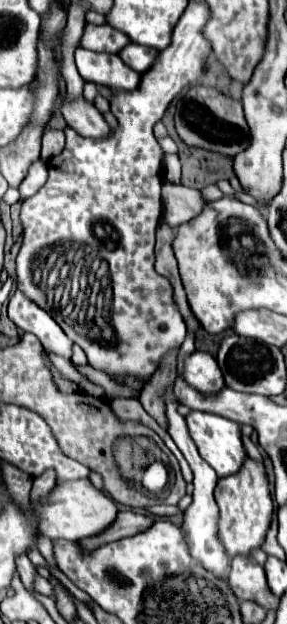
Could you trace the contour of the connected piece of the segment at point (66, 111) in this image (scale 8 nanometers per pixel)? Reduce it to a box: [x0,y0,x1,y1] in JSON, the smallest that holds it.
[62,97,112,139]

